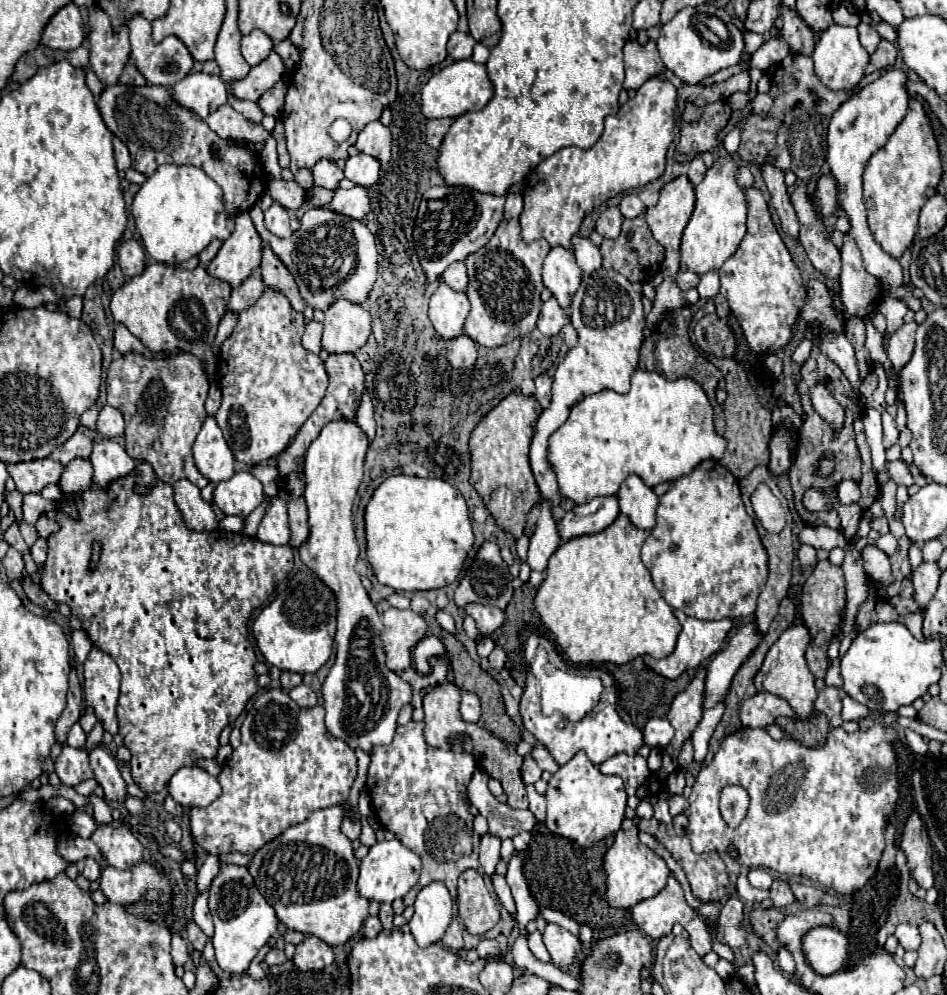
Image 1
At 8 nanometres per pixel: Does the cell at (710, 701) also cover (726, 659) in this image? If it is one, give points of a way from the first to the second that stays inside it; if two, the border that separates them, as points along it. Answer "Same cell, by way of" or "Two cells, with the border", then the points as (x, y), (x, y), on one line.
Same cell, by way of (720, 680)

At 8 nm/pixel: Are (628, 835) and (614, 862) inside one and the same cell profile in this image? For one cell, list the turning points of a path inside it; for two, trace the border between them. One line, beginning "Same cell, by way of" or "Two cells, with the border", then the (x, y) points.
Same cell, by way of (627, 851)

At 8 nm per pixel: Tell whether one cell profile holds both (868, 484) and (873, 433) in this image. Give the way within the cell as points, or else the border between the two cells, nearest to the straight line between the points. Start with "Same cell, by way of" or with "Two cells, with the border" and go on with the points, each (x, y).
Two cells, with the border (861, 416), (865, 427), (866, 441), (868, 442), (871, 451), (872, 469), (874, 470), (874, 473), (877, 476)

